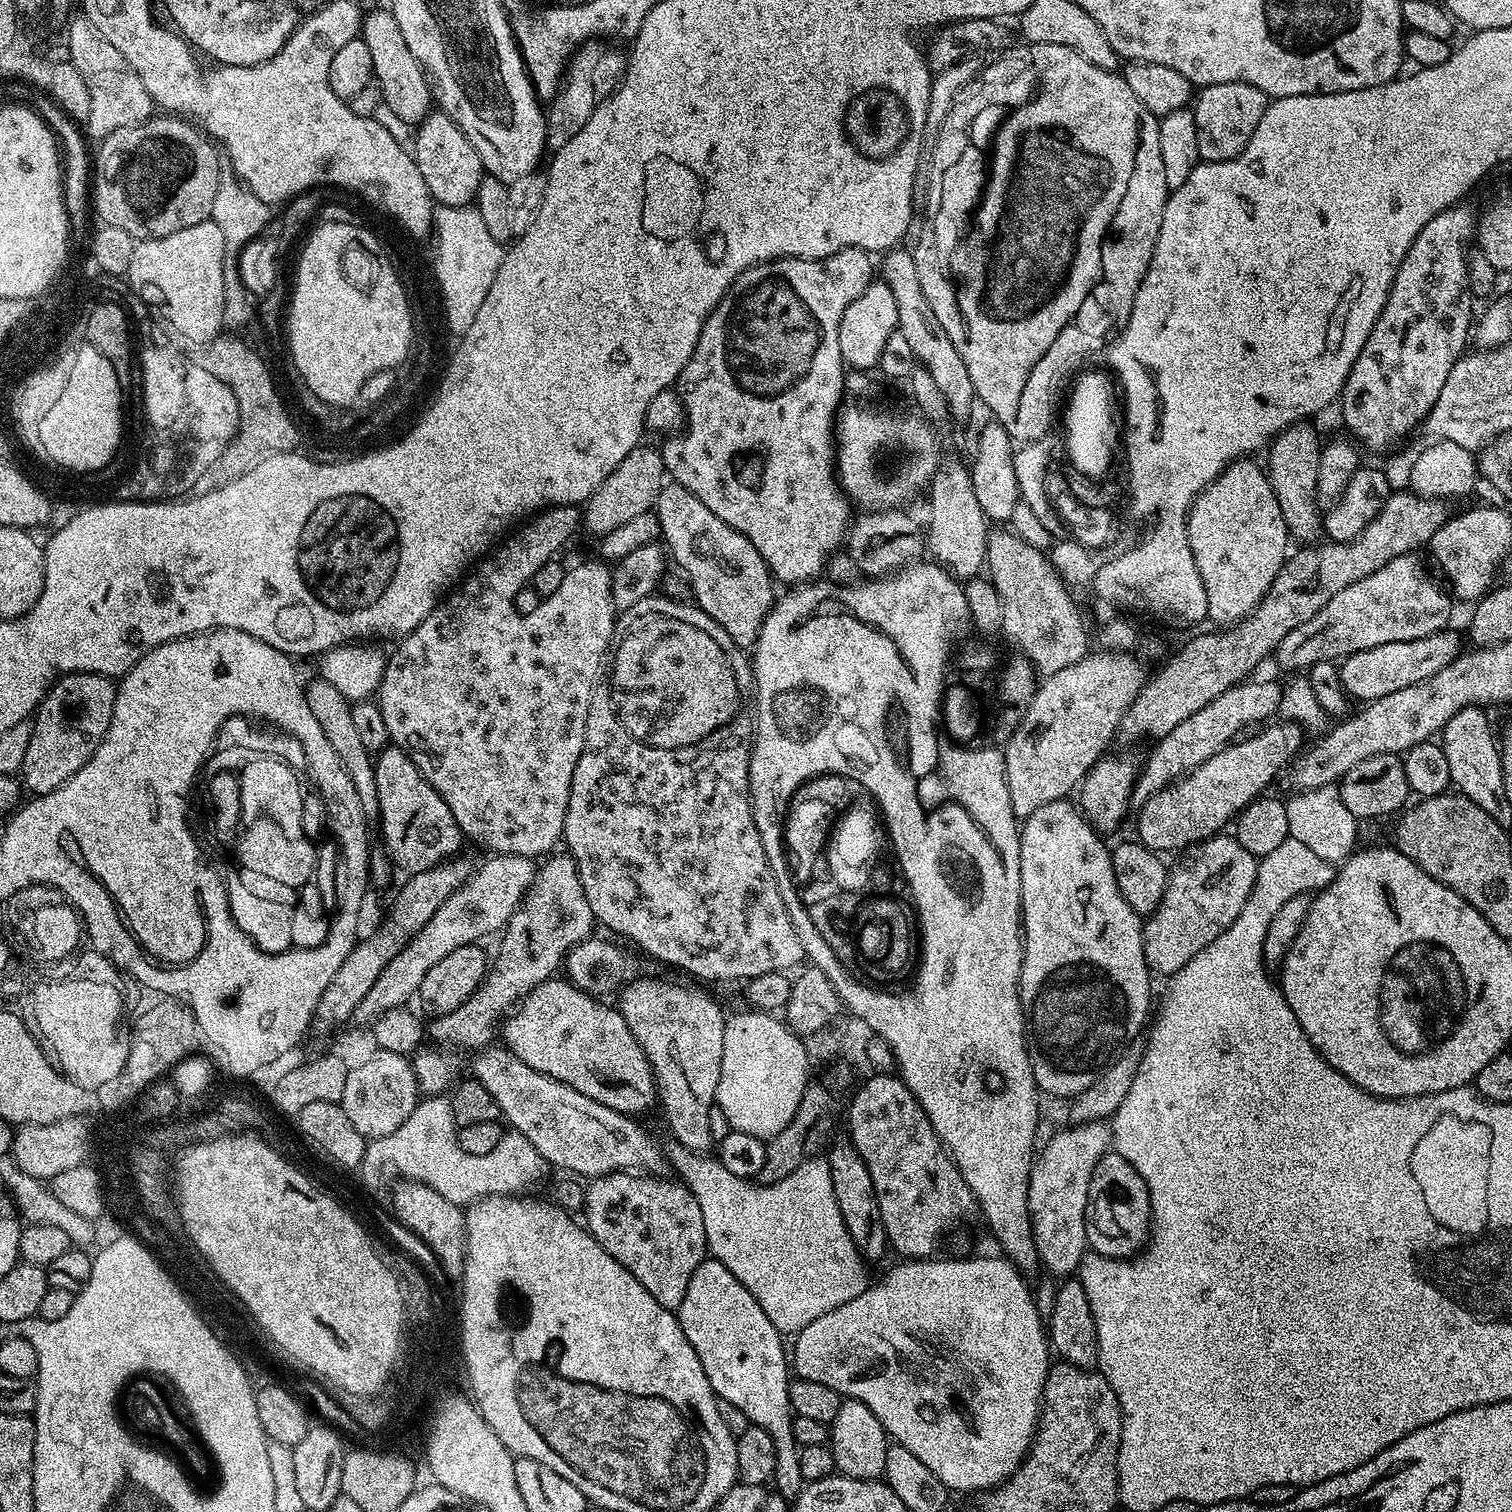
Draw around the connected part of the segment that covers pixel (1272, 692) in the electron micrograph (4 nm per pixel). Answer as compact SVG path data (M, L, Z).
M1256 679L1238 683L1230 690L1218 694L1214 702L1206 702L1202 710L1190 714L1186 722L1178 722L1178 726L1174 726L1170 734L1161 736L1155 741L1156 749L1149 754L1148 761L1142 764L1136 777L1136 789L1132 792L1133 805L1145 804L1151 796L1180 779L1185 772L1192 772L1198 766L1202 766L1206 758L1214 758L1218 750L1235 741L1242 726L1271 721L1279 713L1281 685L1279 683L1276 685L1272 680Z

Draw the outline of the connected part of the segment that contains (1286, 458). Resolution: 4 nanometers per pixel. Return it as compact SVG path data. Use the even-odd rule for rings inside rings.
M1297 422L1282 430L1274 437L1266 452L1266 475L1278 498L1278 506L1282 506L1282 518L1286 518L1291 539L1304 540L1300 542L1316 542L1322 536L1322 516L1316 506L1322 441L1320 442L1319 434L1308 424L1311 423Z

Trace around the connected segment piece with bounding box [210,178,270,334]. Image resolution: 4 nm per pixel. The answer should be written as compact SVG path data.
M235 178L221 179L218 194L214 194L214 206L210 219L216 223L218 230L222 230L222 238L224 239L222 318L224 319L224 328L232 334L243 333L240 331L251 320L254 320L258 312L254 298L248 293L240 277L240 254L244 251L244 245L257 239L263 233L260 231L268 224L268 212L270 212L270 205L249 192L239 180Z

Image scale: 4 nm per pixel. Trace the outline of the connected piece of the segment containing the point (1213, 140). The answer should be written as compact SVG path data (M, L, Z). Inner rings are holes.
M1218 82L1206 84L1199 89L1192 113L1194 126L1198 126L1198 154L1204 162L1226 162L1238 158L1246 150L1246 142L1254 138L1262 114L1266 114L1270 97L1258 86L1246 82Z

